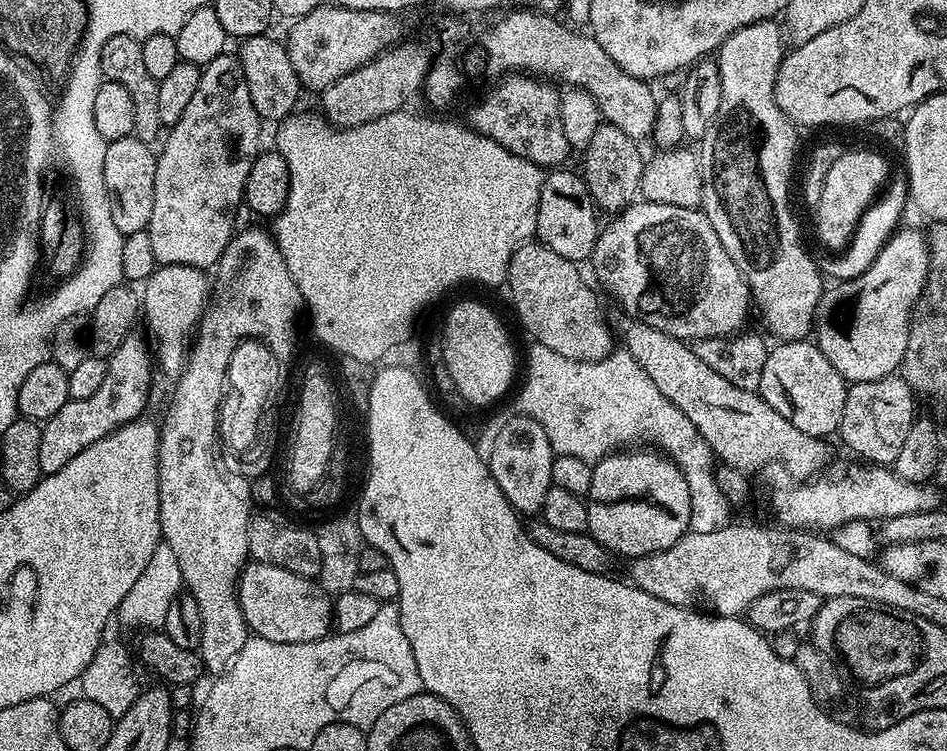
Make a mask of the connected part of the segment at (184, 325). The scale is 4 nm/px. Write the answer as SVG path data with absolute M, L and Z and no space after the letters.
M165 264L157 267L149 280L143 281L142 316L145 321L148 319L148 328L152 331L151 339L154 341L154 356L159 371L161 368L164 372L176 374L184 366L190 337L195 333L210 299L210 280L204 276L207 275L198 268Z

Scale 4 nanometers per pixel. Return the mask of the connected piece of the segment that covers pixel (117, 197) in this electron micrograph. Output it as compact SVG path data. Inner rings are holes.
M134 134L108 141L102 174L114 214L114 226L118 226L118 230L125 237L145 231L150 222L150 213L154 211L156 157L157 153L150 145L139 140Z

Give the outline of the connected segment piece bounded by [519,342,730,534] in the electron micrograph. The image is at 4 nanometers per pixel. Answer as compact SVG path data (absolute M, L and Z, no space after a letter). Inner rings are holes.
M532 342L528 348L528 373L524 376L524 385L520 388L520 408L519 411L525 416L534 418L534 422L538 422L538 426L542 426L542 430L546 430L546 434L550 438L550 446L556 456L573 456L574 458L582 458L589 462L595 462L608 456L611 452L627 449L635 440L645 440L645 445L655 446L665 456L669 457L672 463L676 464L684 471L686 482L690 486L690 522L688 523L691 531L698 534L710 534L713 530L722 530L730 523L730 505L728 500L723 496L722 490L715 481L714 457L710 446L706 442L706 438L702 438L702 434L698 434L698 430L694 426L694 422L690 422L690 418L686 418L686 414L682 414L682 410L678 410L678 406L674 406L674 402L670 402L670 398L666 398L666 394L662 394L662 390L658 390L658 386L654 386L650 374L646 374L646 370L642 370L642 366L638 366L638 362L634 362L634 358L628 352L623 350L613 350L607 356L603 356L600 360L575 360L574 358L562 358L562 354L554 354L554 350L550 350L550 346L542 346L541 344Z

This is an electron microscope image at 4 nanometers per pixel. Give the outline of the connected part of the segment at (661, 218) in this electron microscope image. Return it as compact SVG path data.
M633 202L628 208L625 208L619 214L613 215L609 220L612 221L605 228L603 225L599 229L596 245L590 257L590 265L592 264L593 270L596 271L601 286L628 311L625 313L629 317L645 320L650 326L670 334L675 340L685 342L705 340L711 336L735 336L743 329L740 327L743 326L744 319L748 316L748 308L750 312L748 284L744 280L744 275L738 270L738 266L734 266L734 258L730 258L730 254L726 254L726 246L722 246L722 242L718 242L718 234L714 234L714 226L710 226L710 222L704 217L703 211L695 208L683 208L682 206Z

